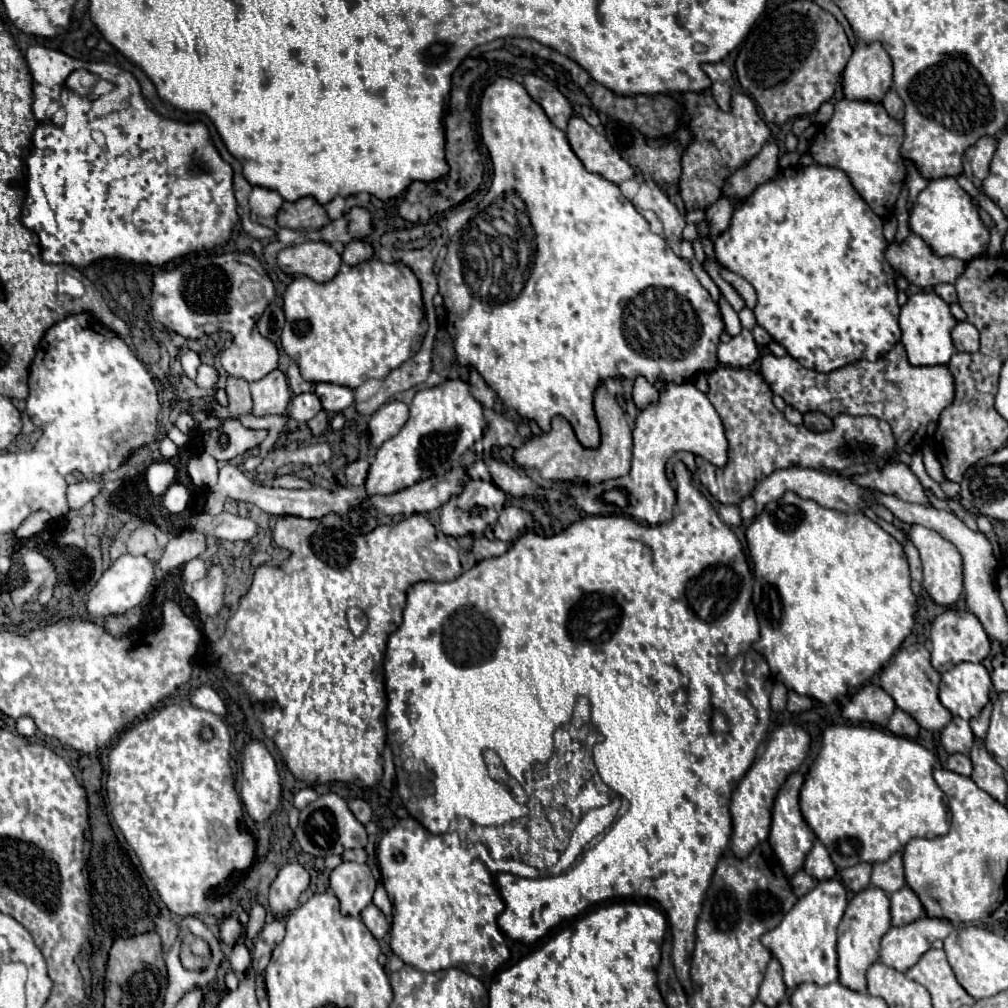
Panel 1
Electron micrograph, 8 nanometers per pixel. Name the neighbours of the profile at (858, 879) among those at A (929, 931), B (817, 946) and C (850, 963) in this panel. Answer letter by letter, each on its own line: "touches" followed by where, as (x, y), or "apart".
A: apart
B: touches (843, 884)
C: touches (860, 889)

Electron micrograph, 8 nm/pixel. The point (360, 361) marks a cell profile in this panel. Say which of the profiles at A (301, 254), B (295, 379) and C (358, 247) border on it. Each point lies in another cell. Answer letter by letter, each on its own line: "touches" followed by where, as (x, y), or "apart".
A: touches (315, 280)
B: touches (300, 374)
C: touches (360, 263)

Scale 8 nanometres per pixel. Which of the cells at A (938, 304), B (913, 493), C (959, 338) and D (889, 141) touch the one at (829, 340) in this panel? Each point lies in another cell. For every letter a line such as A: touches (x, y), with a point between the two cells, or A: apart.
A: touches (898, 324)
B: apart
C: apart
D: touches (852, 186)

